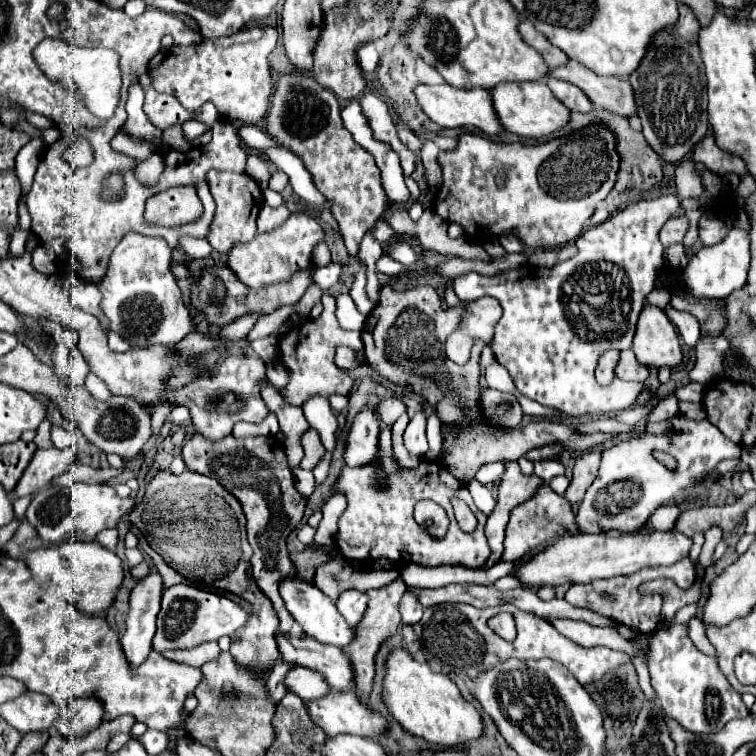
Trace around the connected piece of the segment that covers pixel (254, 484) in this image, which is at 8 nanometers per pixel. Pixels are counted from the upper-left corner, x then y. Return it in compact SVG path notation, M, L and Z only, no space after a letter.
M193 435L183 445L183 461L187 469L217 479L233 497L239 499L247 517L247 535L253 549L253 577L259 589L273 601L273 607L281 621L279 631L291 631L293 619L283 607L283 599L279 597L277 587L283 575L295 575L295 565L289 559L285 539L303 517L305 497L295 489L295 479L289 469L287 455L281 451L281 445L275 437L235 439L233 435L229 435L221 441L209 441L201 435Z

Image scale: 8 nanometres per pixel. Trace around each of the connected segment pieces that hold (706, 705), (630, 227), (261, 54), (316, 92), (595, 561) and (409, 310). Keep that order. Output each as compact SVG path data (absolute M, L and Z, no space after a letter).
M673 623L667 629L659 629L651 637L649 673L651 685L657 691L663 711L693 733L719 731L727 721L747 717L749 709L743 705L741 695L727 683L717 663L703 655L687 635L687 625Z
M661 195L653 201L637 201L627 205L623 211L603 221L601 225L585 229L583 235L577 239L577 255L569 261L557 263L555 267L545 269L535 265L523 265L515 271L499 273L493 277L467 273L453 279L453 287L459 299L479 299L489 295L501 301L503 317L495 327L491 349L497 363L501 363L511 373L511 379L521 395L541 405L561 409L573 417L587 413L619 413L633 405L635 397L643 391L643 383L615 378L610 388L601 387L597 385L593 371L597 365L597 357L605 351L623 351L633 345L635 325L643 309L643 301L653 291L655 279L663 267L663 245L659 243L657 233L663 223L679 211L681 207L675 195Z
M257 25L263 37L249 43L235 43L231 47L219 47L211 41L199 45L173 45L167 51L157 53L149 61L149 75L153 87L159 93L175 95L189 111L197 111L203 103L215 103L219 119L237 125L257 125L269 109L269 97L273 93L269 53L277 45L277 31L269 25Z
M305 73L283 75L275 87L267 115L267 131L297 153L313 177L315 187L333 203L331 213L339 225L347 253L357 257L363 235L387 211L387 193L373 155L359 147L343 127L341 107L335 93L319 87Z
M651 531L651 535L623 535L617 539L599 535L575 535L561 537L555 543L545 545L531 557L521 559L515 569L515 577L527 587L559 587L573 583L591 583L595 579L607 579L617 575L631 575L649 565L671 565L689 555L691 539L671 531Z
M391 287L381 289L381 299L367 315L363 327L365 359L381 375L399 385L411 385L421 393L427 403L439 413L443 423L457 421L457 407L461 407L459 421L467 423L471 415L479 409L479 355L485 347L483 341L477 341L471 349L471 359L467 365L455 365L447 359L443 339L445 339L445 319L461 319L461 311L455 307L443 307L441 297L431 287L415 287L405 293L393 291Z

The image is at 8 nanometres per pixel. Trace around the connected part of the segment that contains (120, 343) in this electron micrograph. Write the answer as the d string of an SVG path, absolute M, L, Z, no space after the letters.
M108 333L108 345L112 351L125 352L129 349L129 343L119 333Z

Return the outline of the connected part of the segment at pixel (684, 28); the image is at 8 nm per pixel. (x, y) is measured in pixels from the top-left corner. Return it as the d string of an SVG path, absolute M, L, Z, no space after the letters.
M679 3L679 19L675 25L663 27L653 41L639 67L631 73L629 83L635 93L637 119L643 135L653 151L671 165L679 165L691 153L699 139L707 133L707 81L703 61L699 57L699 21L691 7Z

